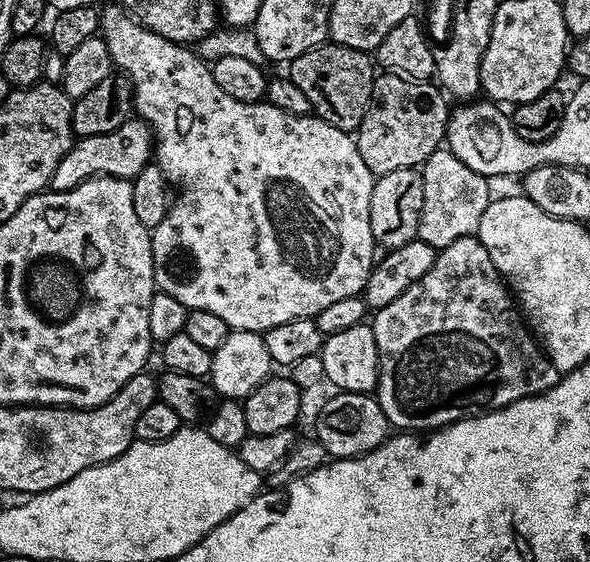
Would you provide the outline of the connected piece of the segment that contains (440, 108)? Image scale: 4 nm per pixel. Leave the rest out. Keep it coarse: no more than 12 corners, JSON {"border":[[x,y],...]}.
{"border":[[375,79],[355,135],[372,175],[423,167],[445,141],[443,89]]}

